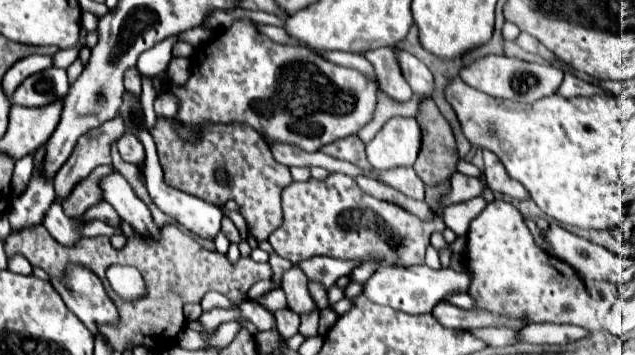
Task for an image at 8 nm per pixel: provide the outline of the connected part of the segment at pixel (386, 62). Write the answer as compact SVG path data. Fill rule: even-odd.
M387 46L387 48L377 48L365 54L365 58L375 66L377 76L379 76L379 88L387 92L391 98L405 102L413 96L411 86L407 84L399 62L397 62L397 46Z

